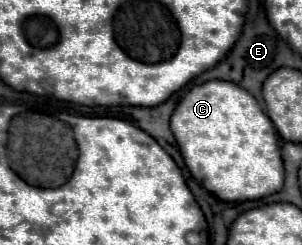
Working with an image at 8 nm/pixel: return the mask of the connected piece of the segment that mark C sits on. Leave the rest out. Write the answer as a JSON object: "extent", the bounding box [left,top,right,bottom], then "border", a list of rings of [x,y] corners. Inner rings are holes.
{"extent":[170,79,284,201],"border":[[[212,79],[192,87],[176,105],[170,129],[194,181],[218,199],[256,201],[282,189],[284,165],[274,123],[240,85]]]}

